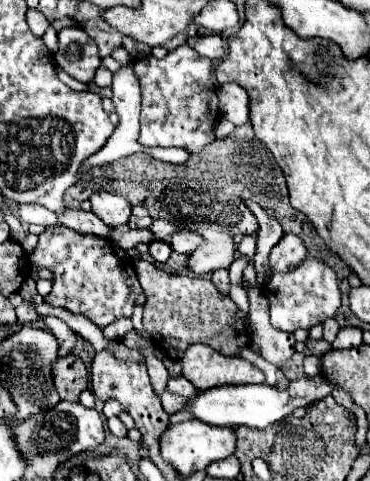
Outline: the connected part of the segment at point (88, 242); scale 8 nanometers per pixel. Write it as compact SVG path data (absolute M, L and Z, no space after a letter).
M58 224L52 230L46 228L40 234L38 246L30 254L30 260L54 272L52 292L44 296L44 300L52 306L66 308L74 314L86 316L98 328L104 328L118 318L132 316L132 308L136 304L144 304L142 286L136 278L132 258L116 242L108 238L78 234Z

